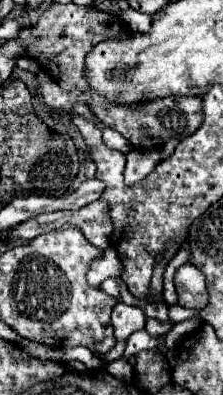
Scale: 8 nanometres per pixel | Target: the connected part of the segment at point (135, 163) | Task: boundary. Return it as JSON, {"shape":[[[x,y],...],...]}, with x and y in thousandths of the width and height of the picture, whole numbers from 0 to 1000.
{"shape":[[[596,377],[570,387],[561,423],[561,463],[596,468],[668,443],[695,418],[722,408],[722,377]]]}

